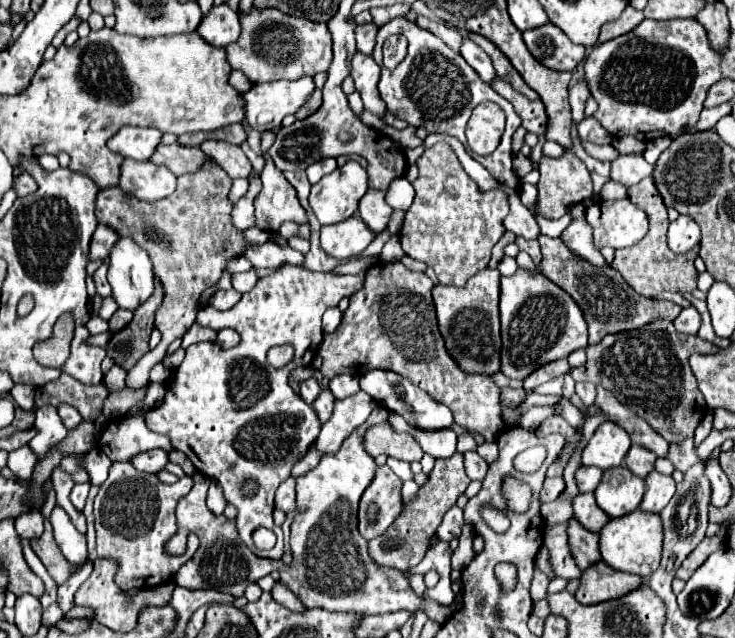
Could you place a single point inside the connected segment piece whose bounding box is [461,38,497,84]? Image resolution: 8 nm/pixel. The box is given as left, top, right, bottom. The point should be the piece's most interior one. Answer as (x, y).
(476, 58)

